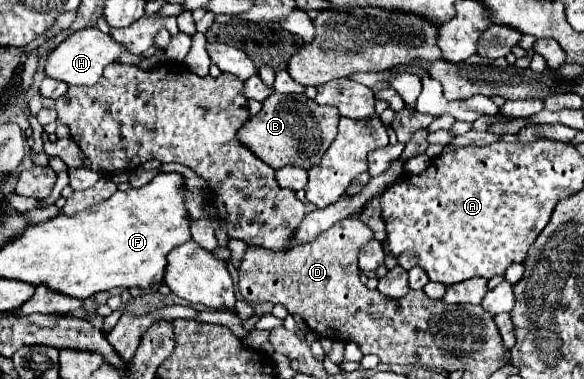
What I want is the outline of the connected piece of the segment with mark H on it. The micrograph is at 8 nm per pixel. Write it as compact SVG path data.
M87 27L71 33L49 53L45 63L45 73L49 77L65 81L67 85L95 85L103 75L103 69L115 63L123 51L125 51L123 45L119 45L109 33L103 33L97 27Z

